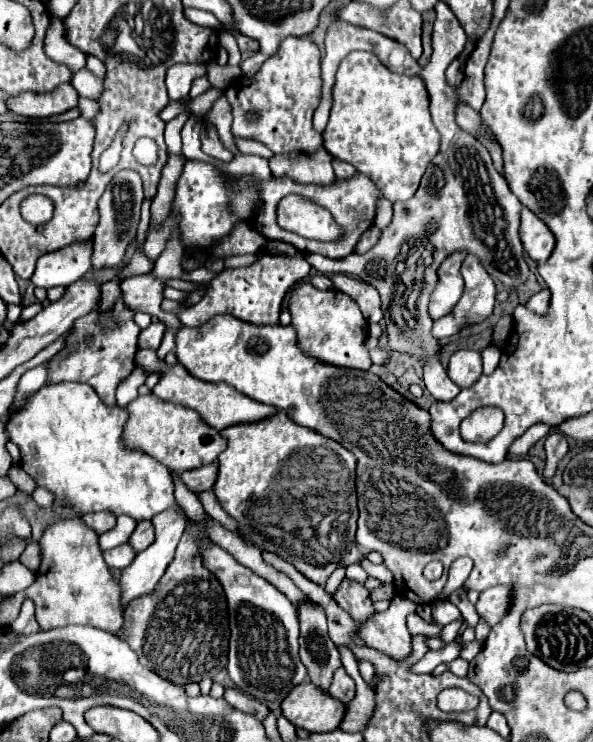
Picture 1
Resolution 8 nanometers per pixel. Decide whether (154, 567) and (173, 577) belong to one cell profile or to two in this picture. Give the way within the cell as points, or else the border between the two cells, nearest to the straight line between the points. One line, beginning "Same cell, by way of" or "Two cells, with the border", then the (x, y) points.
Two cells, with the border (123, 609), (126, 609), (128, 604), (132, 603), (132, 600), (140, 599), (140, 596), (154, 592), (166, 568), (172, 562), (176, 548), (186, 532)

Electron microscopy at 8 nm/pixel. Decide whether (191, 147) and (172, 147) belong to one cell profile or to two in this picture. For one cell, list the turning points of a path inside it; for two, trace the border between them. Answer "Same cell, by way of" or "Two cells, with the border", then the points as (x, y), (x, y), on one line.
Two cells, with the border (182, 156), (182, 135), (180, 134), (180, 132), (182, 132), (182, 126), (186, 124), (186, 122), (189, 120), (191, 116), (193, 116)

